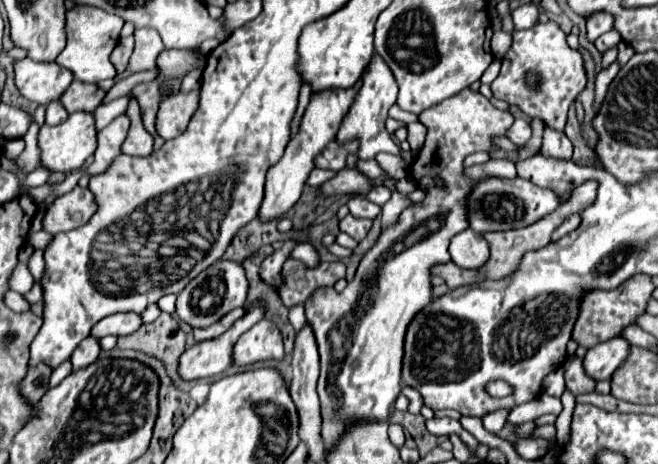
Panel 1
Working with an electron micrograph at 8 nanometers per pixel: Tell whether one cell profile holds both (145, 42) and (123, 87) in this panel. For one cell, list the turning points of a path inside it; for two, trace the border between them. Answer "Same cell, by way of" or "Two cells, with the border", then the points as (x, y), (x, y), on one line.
Two cells, with the border (116, 84), (130, 77), (131, 75), (134, 75), (135, 73), (147, 72), (148, 70), (154, 69), (154, 67), (156, 66)

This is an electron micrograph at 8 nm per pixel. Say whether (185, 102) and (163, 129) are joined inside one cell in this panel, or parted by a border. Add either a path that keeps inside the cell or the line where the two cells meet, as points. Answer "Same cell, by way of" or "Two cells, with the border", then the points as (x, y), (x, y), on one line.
Same cell, by way of (172, 115)

